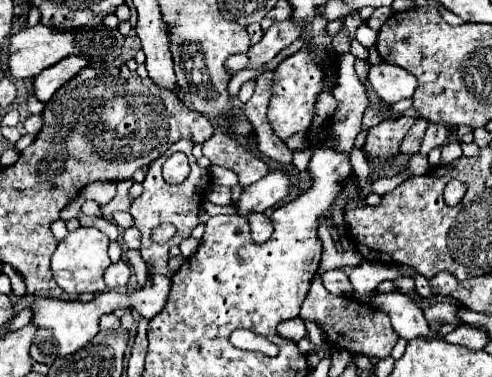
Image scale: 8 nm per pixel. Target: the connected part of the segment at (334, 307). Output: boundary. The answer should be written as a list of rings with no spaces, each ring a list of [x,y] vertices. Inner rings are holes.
[[[318,274],[314,276],[312,286],[306,294],[306,300],[300,310],[300,318],[316,322],[334,346],[342,346],[350,354],[384,356],[386,358],[386,356],[390,356],[390,352],[398,340],[398,334],[394,334],[394,328],[390,326],[390,318],[384,312],[370,308],[368,304],[356,302],[354,298],[342,298],[342,296],[330,294],[322,286],[322,280]]]

